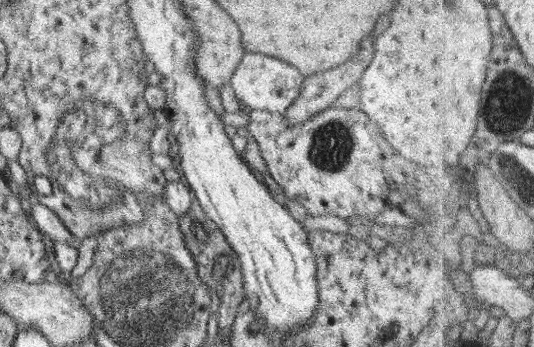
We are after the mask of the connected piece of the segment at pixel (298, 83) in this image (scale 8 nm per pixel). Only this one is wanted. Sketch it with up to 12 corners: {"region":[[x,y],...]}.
{"region":[[245,53],[229,83],[241,105],[284,114],[304,79]]}

